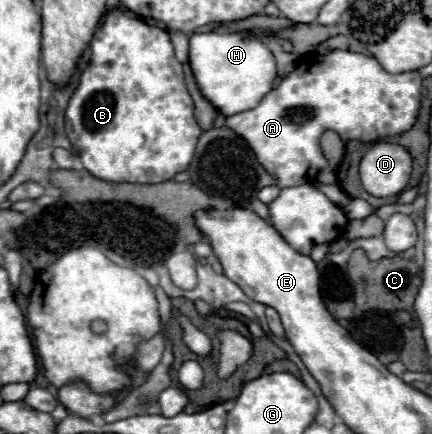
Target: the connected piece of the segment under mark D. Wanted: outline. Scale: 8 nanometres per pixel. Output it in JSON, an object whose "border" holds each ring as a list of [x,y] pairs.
{"border":[[[378,140],[360,162],[360,180],[372,196],[400,194],[412,174],[412,156],[408,148]]]}

